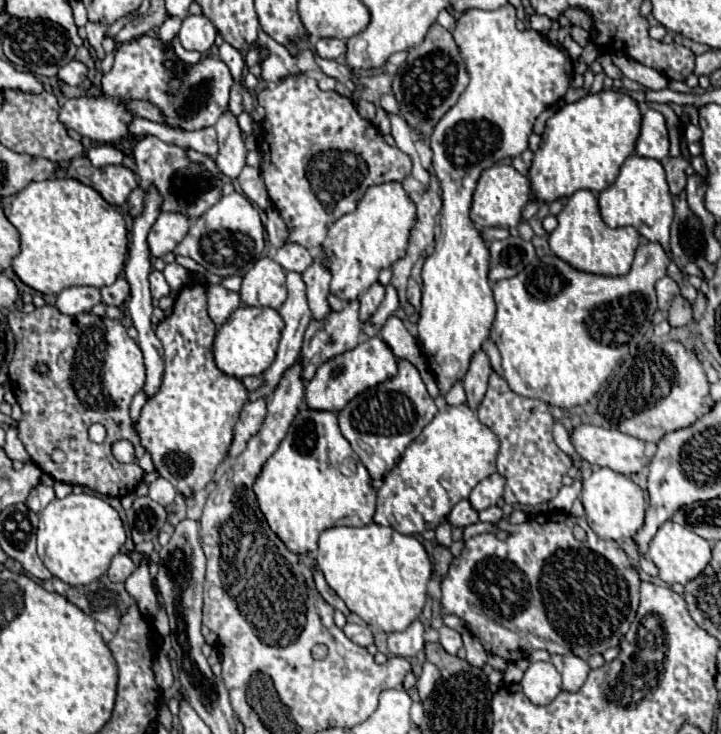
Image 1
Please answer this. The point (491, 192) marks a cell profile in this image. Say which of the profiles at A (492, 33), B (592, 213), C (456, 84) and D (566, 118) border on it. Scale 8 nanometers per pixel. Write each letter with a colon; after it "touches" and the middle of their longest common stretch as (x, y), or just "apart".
A: touches (473, 193)
B: apart
C: apart
D: touches (529, 184)

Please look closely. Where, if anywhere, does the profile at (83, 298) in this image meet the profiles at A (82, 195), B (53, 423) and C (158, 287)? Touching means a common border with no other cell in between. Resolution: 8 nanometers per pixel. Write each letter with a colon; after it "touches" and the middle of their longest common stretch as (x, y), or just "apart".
A: touches (79, 285)
B: touches (68, 314)
C: apart

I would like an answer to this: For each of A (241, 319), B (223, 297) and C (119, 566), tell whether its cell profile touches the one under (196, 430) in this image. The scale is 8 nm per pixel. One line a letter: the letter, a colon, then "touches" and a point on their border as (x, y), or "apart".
A: touches (216, 364)
B: touches (206, 308)
C: apart

